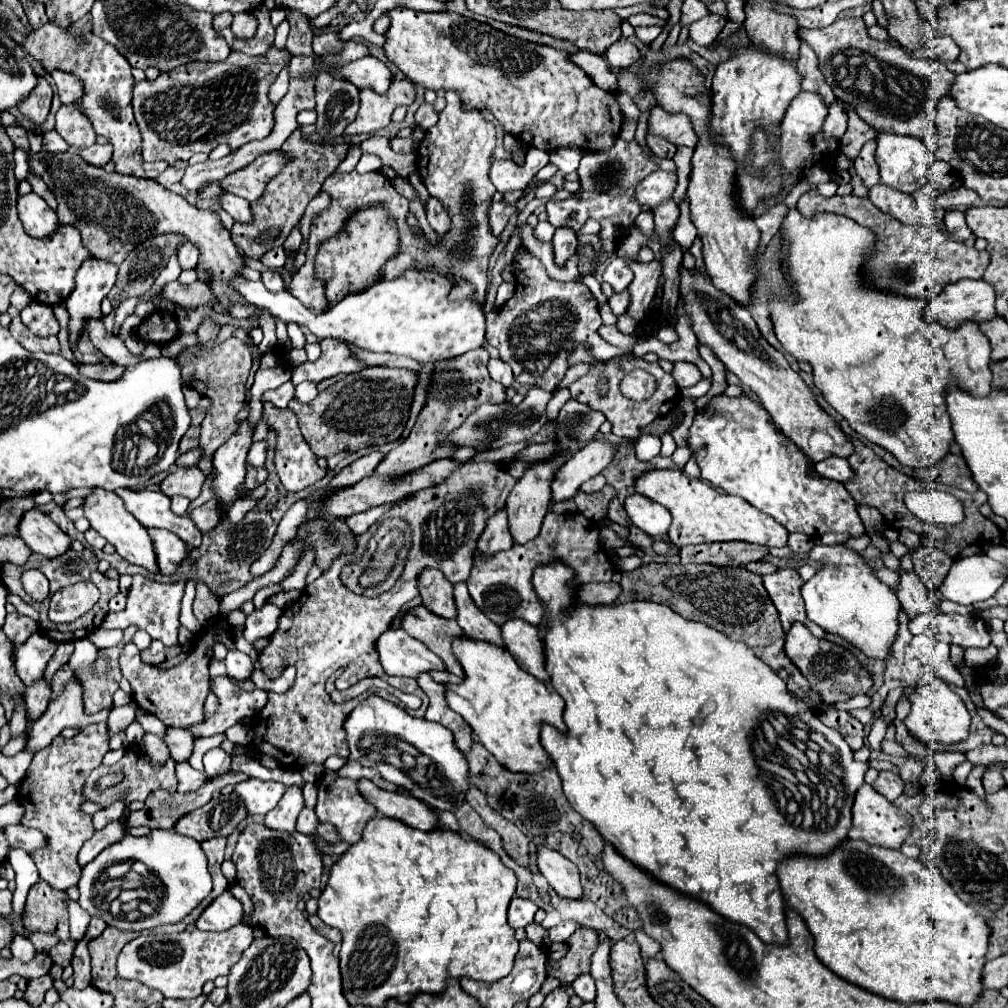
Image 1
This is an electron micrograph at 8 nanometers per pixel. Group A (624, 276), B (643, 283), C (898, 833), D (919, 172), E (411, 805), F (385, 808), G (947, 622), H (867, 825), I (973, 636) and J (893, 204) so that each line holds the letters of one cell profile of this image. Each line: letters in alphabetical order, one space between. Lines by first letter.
A
B
C H
D
E F
G I
J

